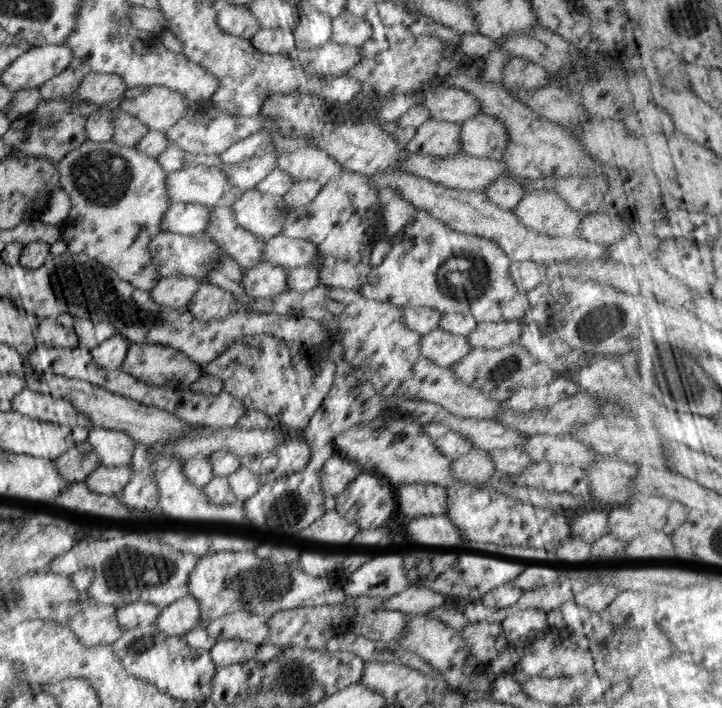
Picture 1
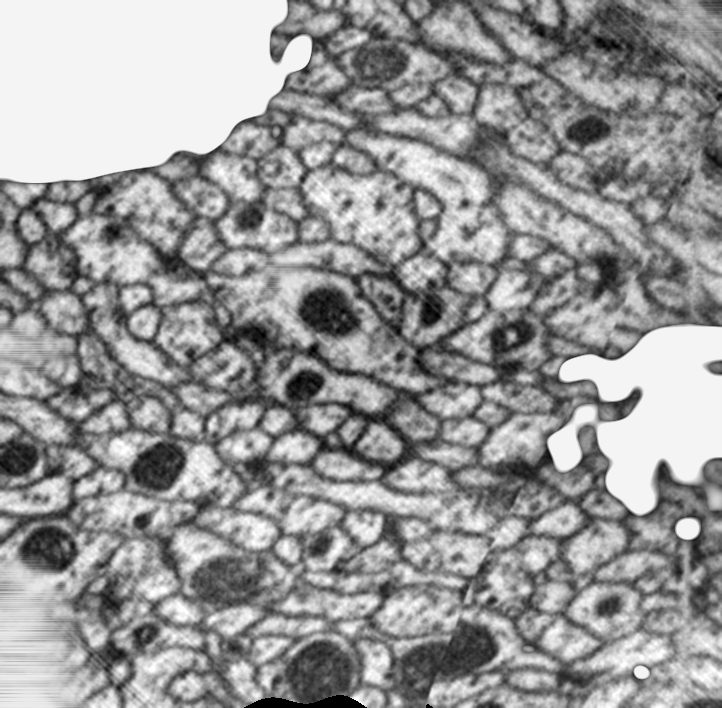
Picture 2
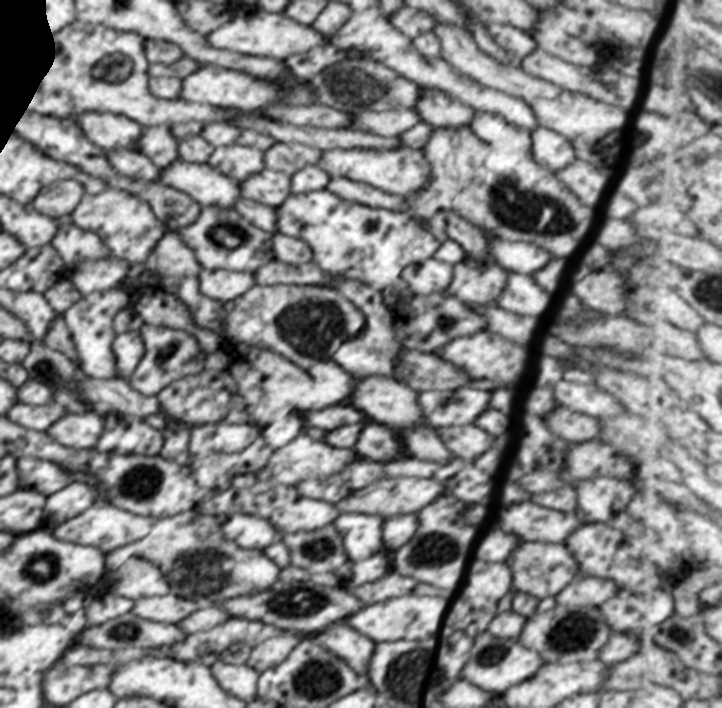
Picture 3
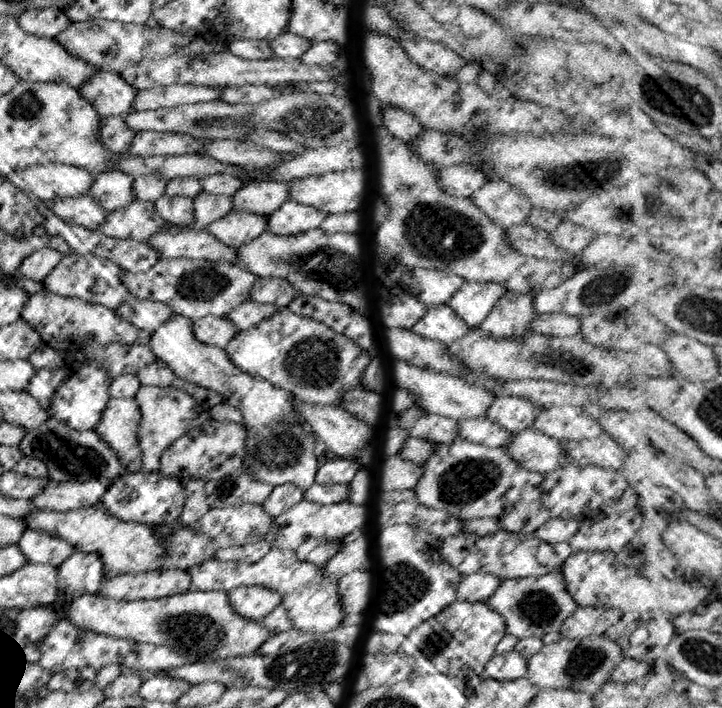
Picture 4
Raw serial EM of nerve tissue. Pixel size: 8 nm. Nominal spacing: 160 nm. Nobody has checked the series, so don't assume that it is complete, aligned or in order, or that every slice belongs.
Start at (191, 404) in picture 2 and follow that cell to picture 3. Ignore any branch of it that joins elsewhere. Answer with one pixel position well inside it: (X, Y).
(71, 388)

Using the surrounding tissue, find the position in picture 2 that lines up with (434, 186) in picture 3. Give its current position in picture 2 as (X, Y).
(437, 157)

